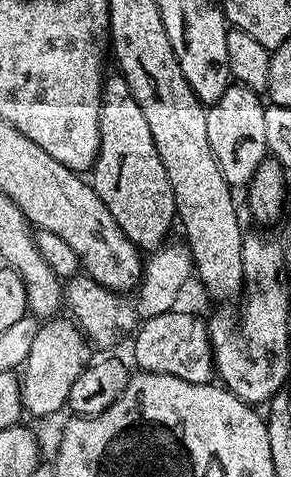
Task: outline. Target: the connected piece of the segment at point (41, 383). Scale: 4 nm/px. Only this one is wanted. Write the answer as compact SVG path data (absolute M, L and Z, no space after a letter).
M59 316L44 321L38 327L29 356L21 367L19 395L23 398L24 411L35 418L47 418L59 409L62 411L67 405L73 380L77 380L77 376L81 376L83 369L92 361L91 352L93 346L87 335L70 317Z

